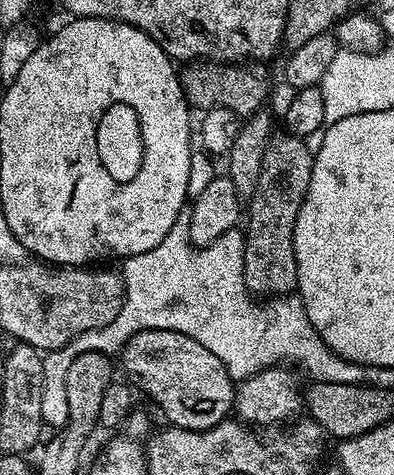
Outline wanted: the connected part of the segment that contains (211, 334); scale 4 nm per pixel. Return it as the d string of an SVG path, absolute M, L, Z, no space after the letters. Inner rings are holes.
M181 215L174 223L174 227L170 227L166 239L162 239L162 243L154 247L154 251L123 258L122 265L124 265L124 269L122 268L124 298L118 315L110 319L106 327L86 331L61 349L50 349L43 354L42 419L49 430L60 430L67 423L69 403L66 400L66 375L74 359L84 352L119 354L127 341L140 331L157 329L181 332L190 336L219 358L219 362L226 367L226 371L236 383L261 373L263 369L297 367L296 365L300 365L301 374L308 373L309 382L315 383L324 377L330 377L330 367L324 363L318 345L324 340L322 335L312 337L312 332L316 329L308 323L302 299L298 295L281 295L256 300L253 294L244 288L244 233L239 228L226 231L226 235L222 235L214 243L197 247L188 240L188 217Z

